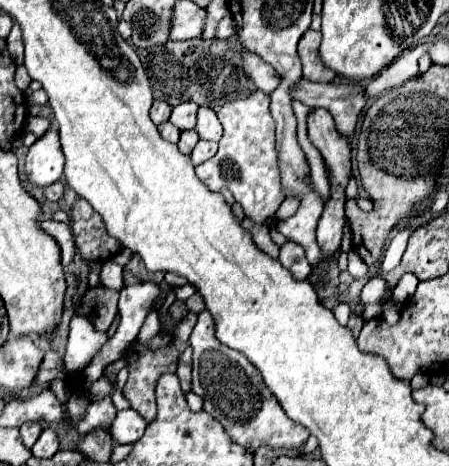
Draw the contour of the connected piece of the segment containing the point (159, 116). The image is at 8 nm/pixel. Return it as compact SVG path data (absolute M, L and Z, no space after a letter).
M154 101L154 105L152 105L152 121L156 125L166 123L170 119L170 113L172 113L172 107L166 101Z

